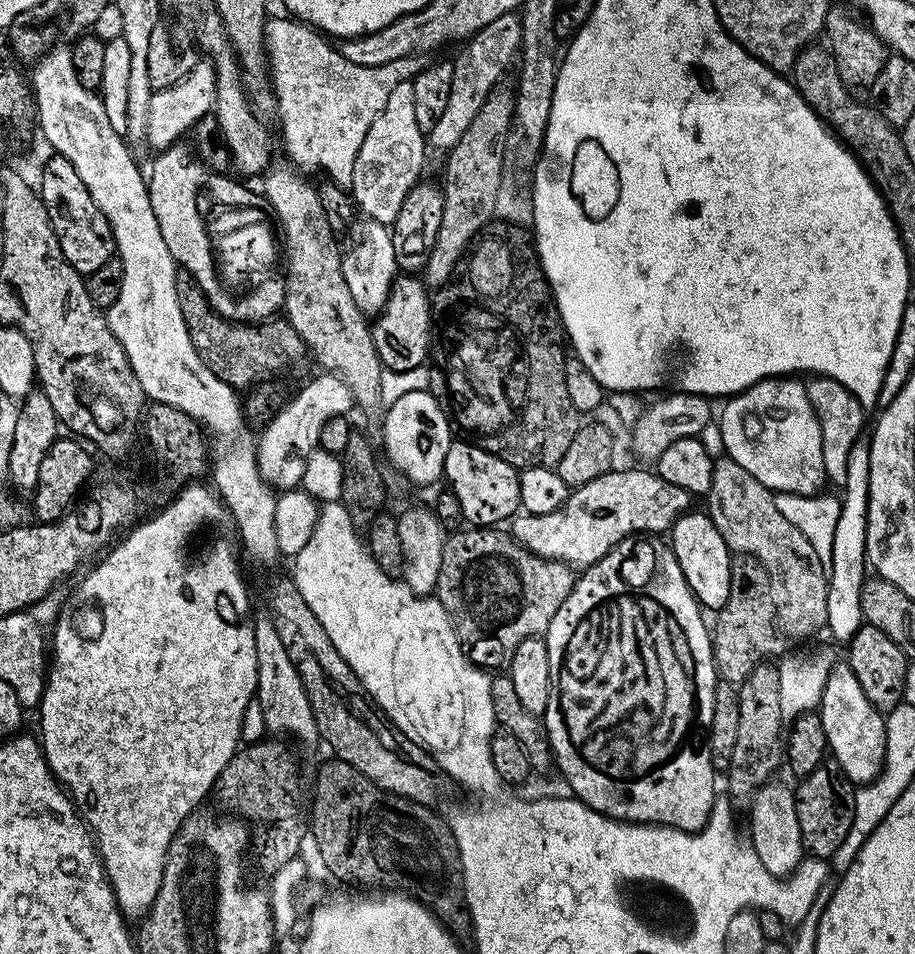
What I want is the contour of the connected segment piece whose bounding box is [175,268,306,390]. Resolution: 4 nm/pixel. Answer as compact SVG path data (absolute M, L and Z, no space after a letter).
M177 269L176 292L184 322L203 363L235 390L250 385L268 372L278 372L304 355L306 347L299 334L284 318L272 318L260 323L234 322L216 313L210 306L203 290L190 272Z

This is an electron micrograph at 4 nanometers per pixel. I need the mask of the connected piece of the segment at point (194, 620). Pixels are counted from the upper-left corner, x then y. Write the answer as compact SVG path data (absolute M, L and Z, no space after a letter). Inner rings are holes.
M192 482L181 487L180 496L174 497L170 502L168 500L159 511L132 528L119 541L121 544L69 594L68 601L59 605L58 619L54 624L56 633L50 636L50 667L46 672L44 696L38 705L38 713L40 712L38 739L43 747L48 769L71 796L76 811L80 813L83 823L94 837L96 851L100 853L100 862L104 865L104 874L116 894L116 903L121 913L128 918L143 917L155 902L156 893L150 889L159 881L160 874L164 870L164 855L168 853L170 829L173 827L172 815L180 811L180 813L197 811L196 800L211 793L215 780L222 774L223 767L241 747L240 731L243 730L244 720L246 721L248 716L247 704L256 694L258 659L255 650L254 616L251 611L248 613L248 588L244 585L244 576L240 573L240 560L236 557L237 527L220 496L211 487L208 488L203 488L200 482ZM192 532L208 532L208 536L212 536L212 544L199 551L193 550L188 544L188 536L192 536ZM184 548L191 551L186 556ZM179 736L193 736L192 752L187 752L183 742L176 740Z

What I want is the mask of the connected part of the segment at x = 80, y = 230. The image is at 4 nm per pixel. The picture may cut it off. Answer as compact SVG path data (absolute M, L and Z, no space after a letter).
M54 154L48 159L43 177L60 178L58 182L48 182L42 187L44 203L53 209L60 207L60 222L55 221L53 228L59 237L63 256L80 275L89 276L115 255L113 234L106 217L94 204L86 186L77 176L74 166L66 158Z

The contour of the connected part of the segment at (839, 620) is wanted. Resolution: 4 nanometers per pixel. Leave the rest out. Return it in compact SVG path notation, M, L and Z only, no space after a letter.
M859 440L850 450L847 464L847 480L842 485L844 496L841 497L841 514L834 531L832 544L831 568L828 571L829 582L827 590L827 629L840 642L850 641L863 627L861 614L861 598L859 587L866 579L866 534L870 478L869 443Z

